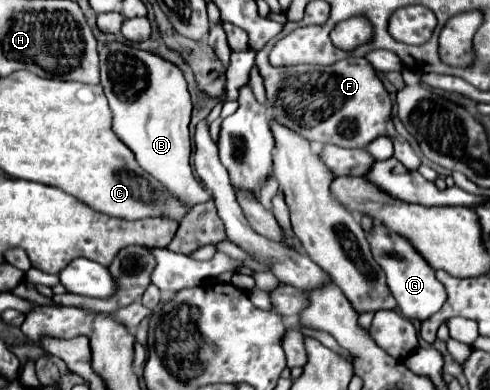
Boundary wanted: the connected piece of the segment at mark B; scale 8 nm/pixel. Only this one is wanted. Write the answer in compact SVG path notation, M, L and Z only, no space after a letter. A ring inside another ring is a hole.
M111 41L99 45L99 71L101 71L101 87L109 99L109 107L113 111L113 131L117 137L135 153L137 163L155 179L159 179L173 195L181 201L197 205L213 195L203 189L191 169L191 137L189 137L189 119L191 119L191 97L187 91L187 81L177 65L171 61L151 53L131 47L129 43Z

